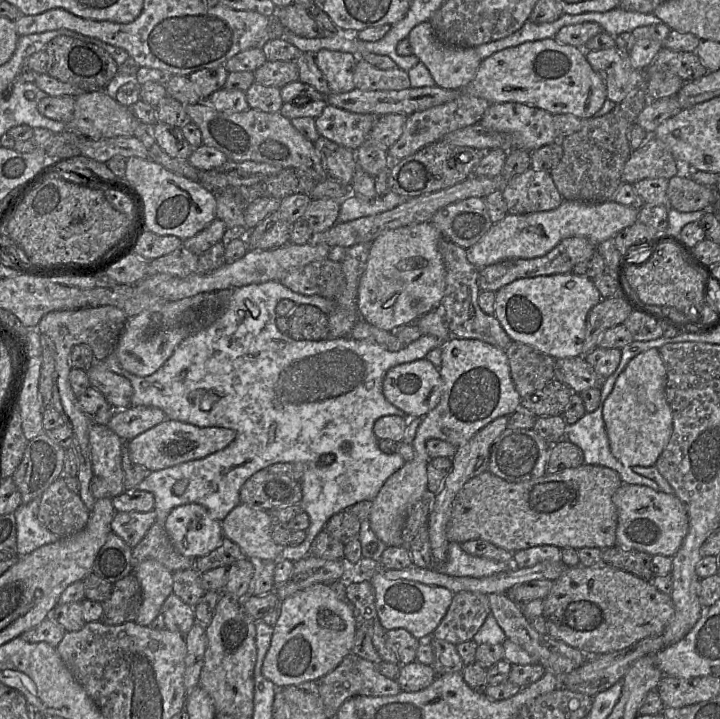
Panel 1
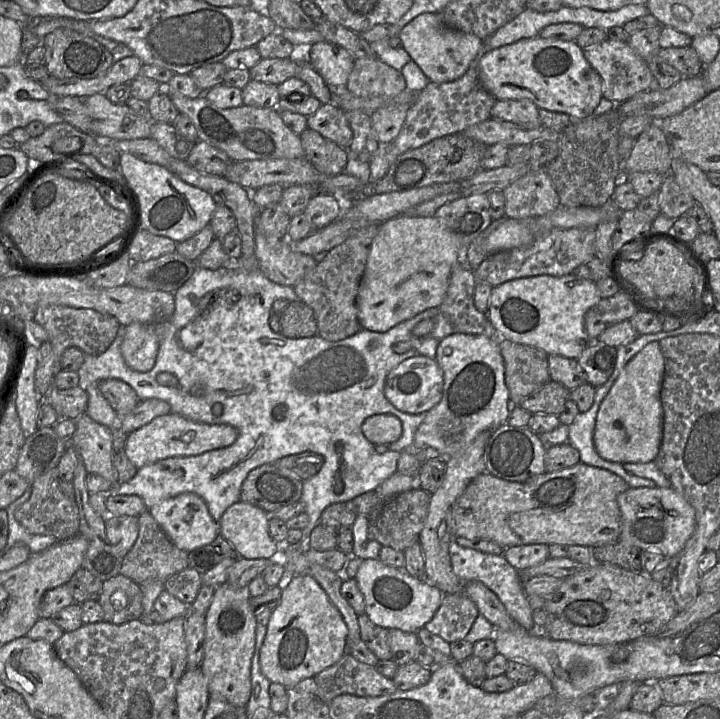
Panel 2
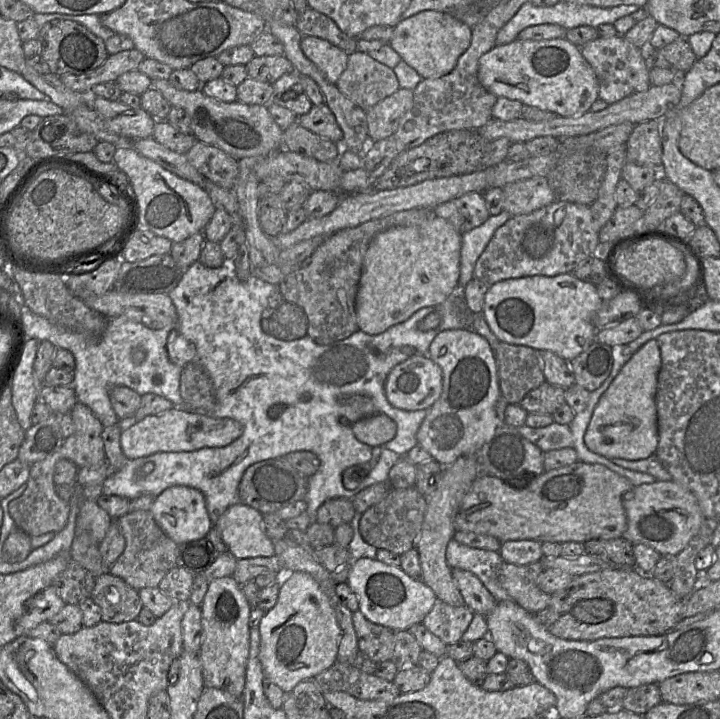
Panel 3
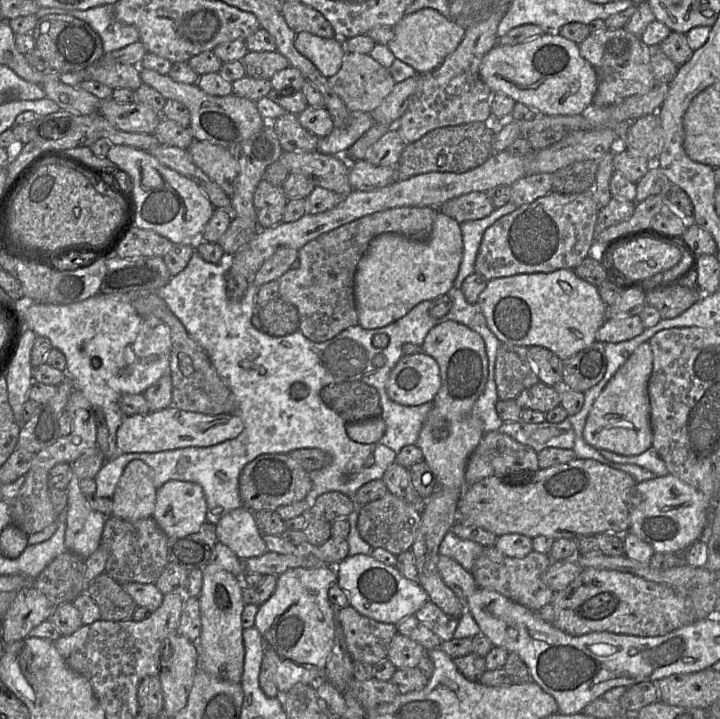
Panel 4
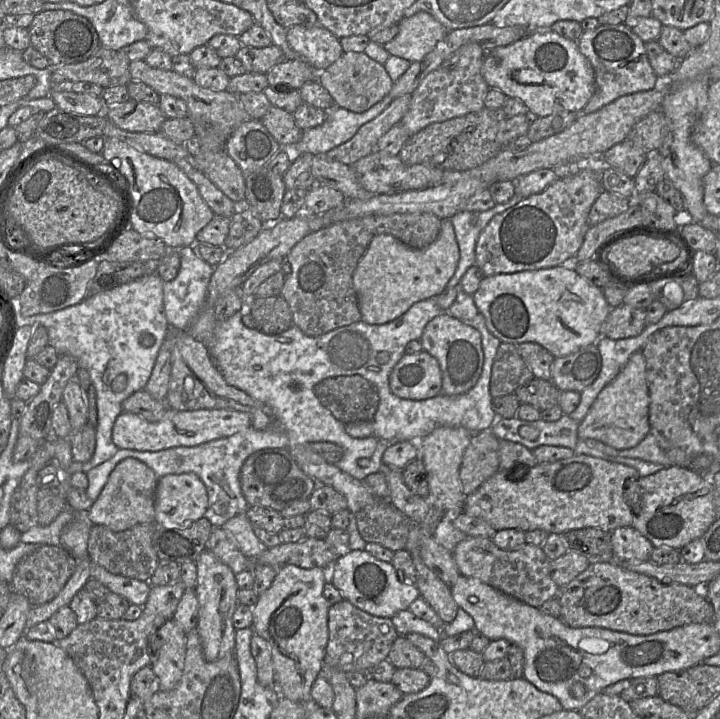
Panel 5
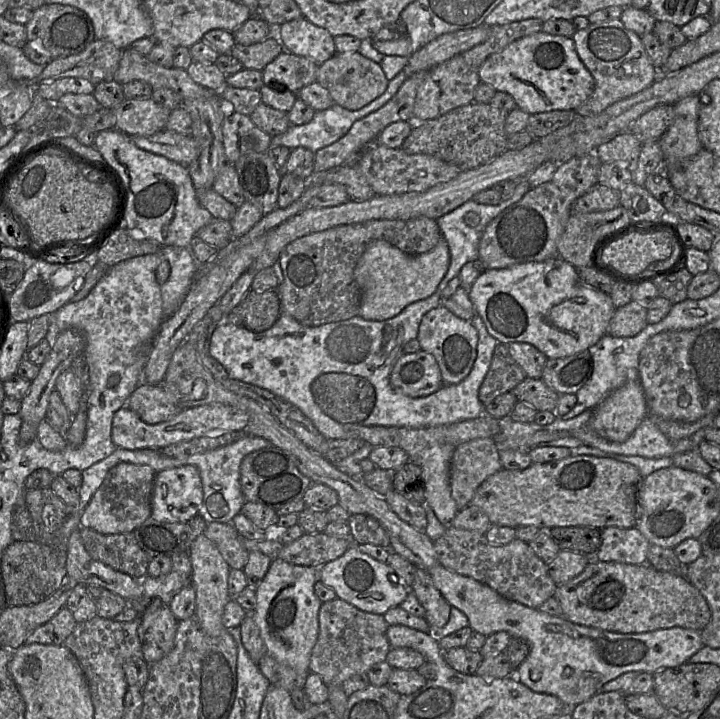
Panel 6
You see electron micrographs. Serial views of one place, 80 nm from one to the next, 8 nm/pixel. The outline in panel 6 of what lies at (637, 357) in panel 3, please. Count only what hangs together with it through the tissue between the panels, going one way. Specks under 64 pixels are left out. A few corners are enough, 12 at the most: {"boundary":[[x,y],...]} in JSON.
{"boundary":[[640,375],[594,409],[590,428],[625,442],[648,416]]}

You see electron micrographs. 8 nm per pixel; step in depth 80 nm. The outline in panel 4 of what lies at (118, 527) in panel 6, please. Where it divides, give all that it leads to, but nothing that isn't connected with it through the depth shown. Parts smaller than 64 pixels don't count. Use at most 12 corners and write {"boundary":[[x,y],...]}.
{"boundary":[[130,461],[111,498],[111,516],[153,517],[154,471]]}

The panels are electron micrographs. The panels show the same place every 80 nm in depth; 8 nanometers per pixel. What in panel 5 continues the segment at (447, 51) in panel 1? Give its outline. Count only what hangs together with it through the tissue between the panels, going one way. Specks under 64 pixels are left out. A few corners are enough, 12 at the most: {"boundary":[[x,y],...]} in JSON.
{"boundary":[[424,11],[403,17],[383,47],[411,63],[449,32]]}

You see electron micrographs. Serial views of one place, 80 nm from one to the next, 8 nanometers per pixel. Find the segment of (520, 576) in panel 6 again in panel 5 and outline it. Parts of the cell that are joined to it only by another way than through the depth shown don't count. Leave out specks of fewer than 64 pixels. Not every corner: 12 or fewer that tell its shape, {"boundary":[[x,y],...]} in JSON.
{"boundary":[[468,536],[451,552],[462,576],[532,607],[556,598],[550,561]]}

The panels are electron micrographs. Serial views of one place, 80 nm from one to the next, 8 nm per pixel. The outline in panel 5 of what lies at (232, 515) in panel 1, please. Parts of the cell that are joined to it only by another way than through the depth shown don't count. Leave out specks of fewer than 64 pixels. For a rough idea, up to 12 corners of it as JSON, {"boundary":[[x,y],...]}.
{"boundary":[[245,513],[223,524],[228,538],[249,559],[268,549]]}

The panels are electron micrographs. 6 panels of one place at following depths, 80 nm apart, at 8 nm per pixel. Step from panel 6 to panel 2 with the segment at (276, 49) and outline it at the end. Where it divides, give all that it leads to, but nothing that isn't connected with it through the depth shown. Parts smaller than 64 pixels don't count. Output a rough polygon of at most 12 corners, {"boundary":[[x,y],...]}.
{"boundary":[[262,58],[249,69],[251,79],[279,85],[298,77],[290,58]]}

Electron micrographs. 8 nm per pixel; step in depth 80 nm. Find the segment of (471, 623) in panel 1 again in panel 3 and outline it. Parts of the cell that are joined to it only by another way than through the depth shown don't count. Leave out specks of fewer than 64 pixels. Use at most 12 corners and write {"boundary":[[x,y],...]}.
{"boundary":[[437,599],[422,624],[449,645],[474,612]]}

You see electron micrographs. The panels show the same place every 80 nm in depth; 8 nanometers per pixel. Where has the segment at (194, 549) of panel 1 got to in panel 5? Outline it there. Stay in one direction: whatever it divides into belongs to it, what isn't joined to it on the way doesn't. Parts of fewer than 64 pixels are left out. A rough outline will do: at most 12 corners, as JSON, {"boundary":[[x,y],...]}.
{"boundary":[[196,474],[157,482],[154,520],[185,529],[204,517],[206,487]]}

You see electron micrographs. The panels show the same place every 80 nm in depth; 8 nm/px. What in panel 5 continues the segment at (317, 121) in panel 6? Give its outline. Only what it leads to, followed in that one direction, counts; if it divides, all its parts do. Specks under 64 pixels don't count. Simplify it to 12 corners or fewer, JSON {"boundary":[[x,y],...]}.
{"boundary":[[393,99],[362,113],[339,106],[302,130],[294,154],[326,154],[350,140]]}

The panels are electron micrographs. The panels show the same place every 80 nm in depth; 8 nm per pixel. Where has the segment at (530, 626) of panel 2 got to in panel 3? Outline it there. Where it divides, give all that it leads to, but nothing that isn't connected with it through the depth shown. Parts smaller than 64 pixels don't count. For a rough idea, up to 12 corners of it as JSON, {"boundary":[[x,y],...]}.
{"boundary":[[452,538],[451,568],[473,573],[497,601],[510,600],[499,583],[499,552]]}

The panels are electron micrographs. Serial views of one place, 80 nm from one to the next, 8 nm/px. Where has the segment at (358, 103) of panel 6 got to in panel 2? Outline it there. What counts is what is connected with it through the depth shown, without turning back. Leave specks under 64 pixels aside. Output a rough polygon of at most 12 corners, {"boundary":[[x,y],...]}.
{"boundary":[[356,58],[346,88],[393,96],[406,80],[378,58]]}

